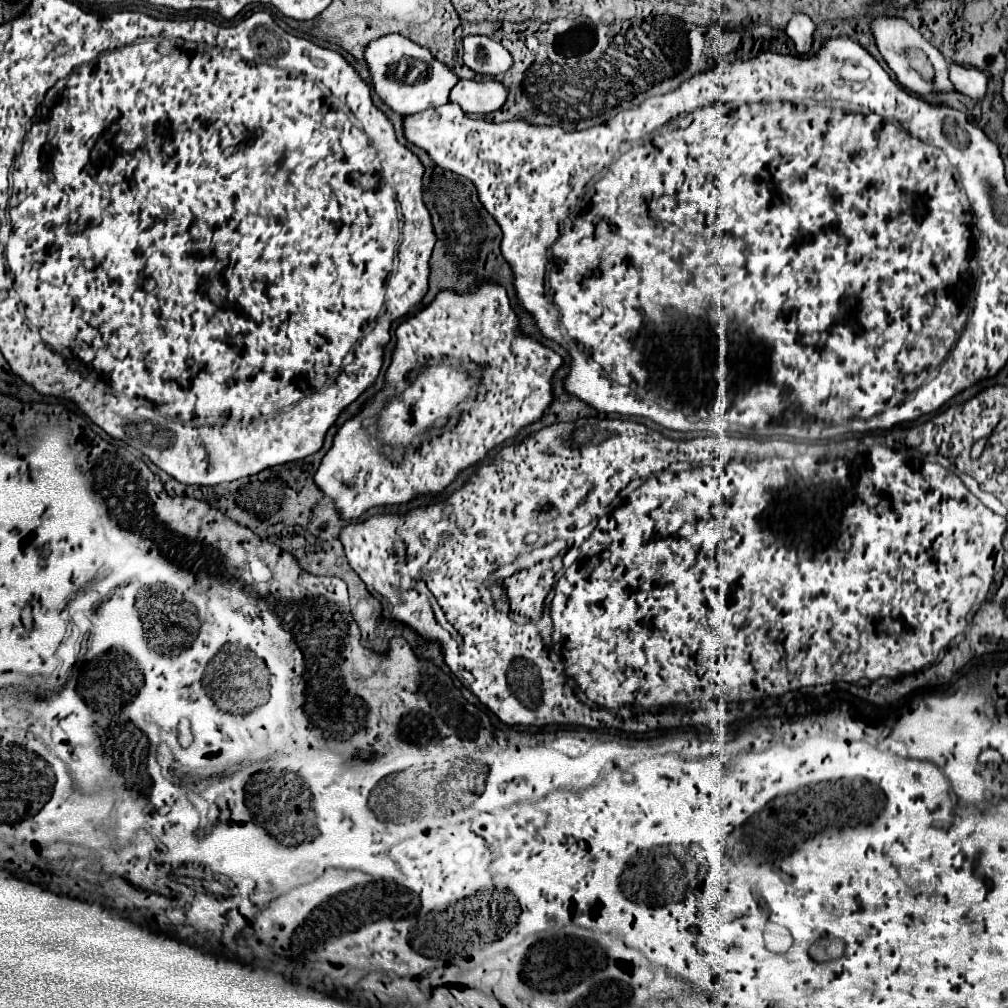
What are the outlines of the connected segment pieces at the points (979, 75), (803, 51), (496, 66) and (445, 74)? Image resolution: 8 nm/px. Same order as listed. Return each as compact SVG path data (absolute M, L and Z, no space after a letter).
M957 63L949 67L949 79L953 81L955 89L975 101L983 101L987 97L987 77L979 69L967 69Z
M793 15L789 25L787 25L787 35L795 43L795 49L799 55L807 55L813 47L813 35L815 35L815 25L807 15Z
M471 35L463 39L463 63L483 75L501 75L511 69L513 57L509 51L489 37Z
M385 35L367 43L367 47L363 49L363 61L371 73L371 81L377 97L389 109L401 115L419 113L447 103L451 87L459 81L451 73L451 69L439 63L425 47L415 45L413 41L401 35Z

